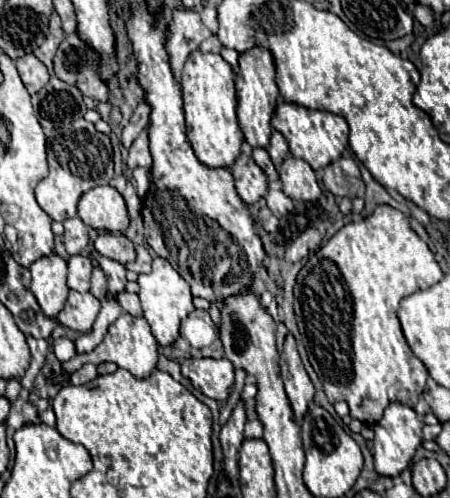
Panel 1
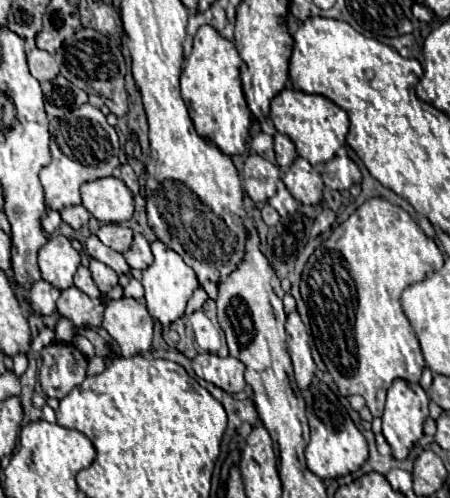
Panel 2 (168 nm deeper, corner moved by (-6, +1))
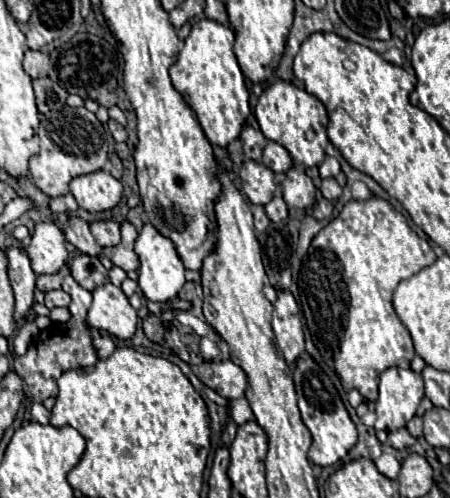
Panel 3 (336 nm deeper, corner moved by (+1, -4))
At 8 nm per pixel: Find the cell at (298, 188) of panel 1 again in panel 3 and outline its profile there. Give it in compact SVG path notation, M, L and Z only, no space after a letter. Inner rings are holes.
M291 168L285 174L281 186L283 186L283 198L285 198L285 202L287 202L289 208L305 210L305 208L313 206L317 188L313 186L311 178L305 172L301 172L297 168Z

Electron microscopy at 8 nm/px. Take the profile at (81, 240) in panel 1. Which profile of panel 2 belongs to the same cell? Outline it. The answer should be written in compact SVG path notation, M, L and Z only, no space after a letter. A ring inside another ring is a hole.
M70 205L70 207L60 209L60 217L62 217L62 221L66 221L72 229L82 229L84 225L88 225L90 213L86 211L84 205Z

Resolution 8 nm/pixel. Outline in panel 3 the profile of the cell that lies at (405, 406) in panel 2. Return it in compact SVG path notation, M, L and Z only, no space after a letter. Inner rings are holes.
M389 368L381 374L379 380L379 396L375 400L375 430L387 430L387 432L395 432L407 426L407 422L415 416L417 406L423 398L423 380L419 374L415 374L411 368L409 370L401 370L401 368Z

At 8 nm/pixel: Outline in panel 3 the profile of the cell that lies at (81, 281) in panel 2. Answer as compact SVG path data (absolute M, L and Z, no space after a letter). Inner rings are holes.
M71 274L65 276L63 290L71 296L71 304L69 304L71 320L65 324L51 324L49 328L41 330L39 336L33 338L33 342L29 344L27 354L15 358L15 372L23 378L33 402L43 402L49 396L57 396L57 382L51 382L51 380L59 380L63 372L89 368L97 364L97 354L91 344L89 326L85 324L85 314L91 306L91 292L81 288Z

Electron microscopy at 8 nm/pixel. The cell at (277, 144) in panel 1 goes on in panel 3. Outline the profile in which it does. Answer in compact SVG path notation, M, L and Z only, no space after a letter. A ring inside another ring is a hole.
M267 142L265 152L263 152L263 164L273 172L287 172L293 166L293 160L281 144Z

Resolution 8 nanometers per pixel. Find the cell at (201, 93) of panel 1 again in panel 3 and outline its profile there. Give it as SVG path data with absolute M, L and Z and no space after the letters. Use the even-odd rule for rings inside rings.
M199 20L193 24L177 62L169 68L175 90L195 112L207 140L219 148L227 148L235 138L239 138L245 126L245 116L239 110L233 90L233 72L241 72L233 54L233 32L213 20Z

